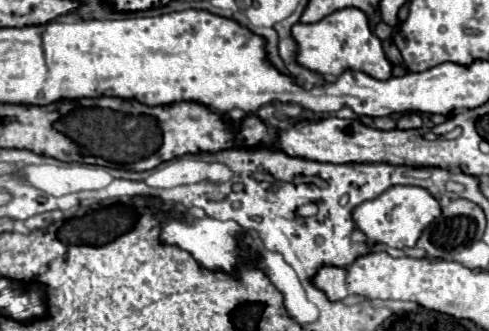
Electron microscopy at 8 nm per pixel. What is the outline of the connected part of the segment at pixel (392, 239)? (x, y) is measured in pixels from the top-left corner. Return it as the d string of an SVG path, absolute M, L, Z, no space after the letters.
M391 187L377 199L361 203L353 211L353 221L355 221L355 227L361 233L365 233L369 243L385 245L391 249L405 249L405 247L415 247L421 231L433 219L437 219L439 213L441 213L441 207L439 207L437 199L431 193L427 193L425 189L421 189L421 187Z

